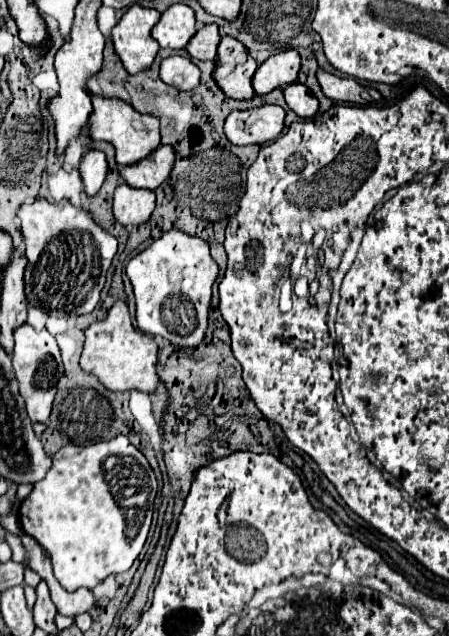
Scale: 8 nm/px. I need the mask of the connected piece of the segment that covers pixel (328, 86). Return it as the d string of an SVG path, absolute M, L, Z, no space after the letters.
M318 69L318 83L324 91L326 97L334 101L344 101L344 103L356 103L356 105L366 105L366 87L354 81L352 77L336 77L324 69Z

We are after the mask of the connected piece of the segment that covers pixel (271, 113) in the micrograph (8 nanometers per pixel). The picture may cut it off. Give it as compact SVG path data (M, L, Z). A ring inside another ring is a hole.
M278 105L232 111L224 123L224 133L234 145L262 145L274 141L282 133L284 119L286 111Z

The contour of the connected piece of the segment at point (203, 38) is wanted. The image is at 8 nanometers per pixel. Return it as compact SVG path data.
M204 25L202 29L198 29L194 33L194 37L188 41L186 51L190 53L190 57L196 59L216 59L216 47L220 43L220 31L218 25Z

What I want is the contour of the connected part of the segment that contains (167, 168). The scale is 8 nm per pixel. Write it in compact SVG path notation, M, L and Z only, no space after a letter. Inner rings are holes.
M160 145L154 153L150 153L146 159L122 167L120 175L122 179L132 187L142 189L158 189L168 177L176 161L176 151L170 145Z

